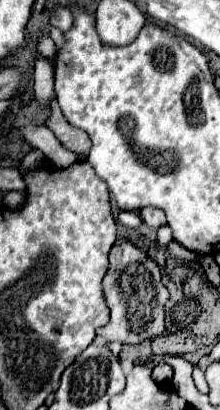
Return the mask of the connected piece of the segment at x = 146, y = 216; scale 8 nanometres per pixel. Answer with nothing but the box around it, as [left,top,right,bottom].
[139,208,167,230]

